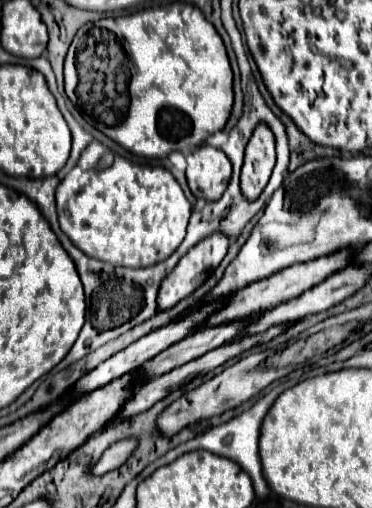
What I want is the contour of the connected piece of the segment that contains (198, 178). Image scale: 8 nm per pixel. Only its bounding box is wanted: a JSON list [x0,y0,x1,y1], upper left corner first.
[187,146,231,200]

